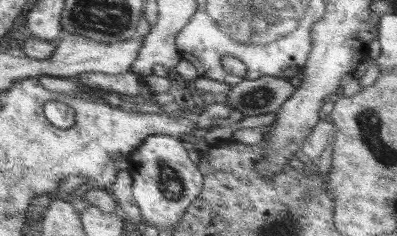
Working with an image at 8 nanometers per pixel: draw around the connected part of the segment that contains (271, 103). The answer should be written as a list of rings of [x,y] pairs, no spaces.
[[[262,76],[255,80],[244,80],[219,98],[227,103],[232,111],[240,111],[243,117],[256,117],[278,112],[280,106],[296,91],[284,77]]]

